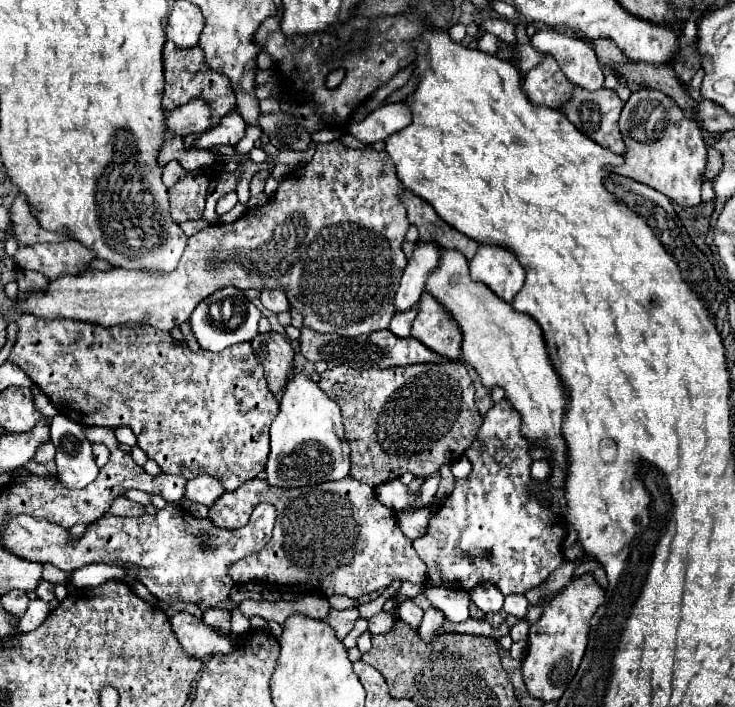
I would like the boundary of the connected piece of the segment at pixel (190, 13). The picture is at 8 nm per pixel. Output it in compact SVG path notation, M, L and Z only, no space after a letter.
M175 1L173 11L167 19L165 35L171 39L177 47L189 49L199 43L199 35L205 27L203 13L193 5L191 1Z

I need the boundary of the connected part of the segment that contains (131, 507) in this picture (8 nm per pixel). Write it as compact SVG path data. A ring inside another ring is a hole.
M117 497L117 501L113 501L113 505L105 511L105 515L123 515L123 517L135 517L135 515L143 515L143 507L139 503L133 503L125 497Z

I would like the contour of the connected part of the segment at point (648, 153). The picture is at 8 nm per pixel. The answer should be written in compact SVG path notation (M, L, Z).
M647 87L633 91L621 111L619 129L627 147L623 155L625 163L611 171L661 191L681 207L695 207L701 203L701 177L707 163L703 129L697 121L685 117L671 97Z

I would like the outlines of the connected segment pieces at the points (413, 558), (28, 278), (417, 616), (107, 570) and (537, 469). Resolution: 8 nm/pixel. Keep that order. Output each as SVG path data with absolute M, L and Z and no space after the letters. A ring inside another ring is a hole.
M351 477L341 481L329 481L305 489L273 489L265 485L261 479L251 479L239 489L221 495L213 507L209 517L227 529L239 529L249 523L251 511L259 503L269 503L277 509L277 525L273 529L273 537L269 543L255 555L249 555L241 561L233 563L229 575L235 583L249 583L249 581L263 581L269 585L301 585L309 591L319 591L325 597L331 595L347 595L347 597L361 597L371 591L387 589L393 581L411 581L411 583L425 583L425 563L415 553L411 541L401 533L397 527L395 513L377 501L373 487L363 485Z
M17 271L17 283L19 289L25 291L25 289L45 289L49 281L45 277L37 277L37 273L33 271Z
M403 601L403 603L399 605L399 619L405 621L407 625L419 627L421 617L423 617L423 611L421 611L413 601Z
M91 563L81 569L75 569L71 573L71 585L73 587L97 587L101 581L119 579L121 581L121 569L115 565L103 565L103 563Z
M533 461L531 463L531 475L533 475L533 479L547 479L549 473L551 473L551 469L549 469L549 465L545 461Z

